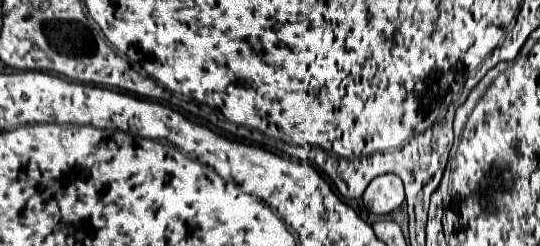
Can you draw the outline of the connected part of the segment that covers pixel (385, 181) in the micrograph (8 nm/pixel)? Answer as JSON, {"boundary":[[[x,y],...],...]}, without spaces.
{"boundary":[[[393,173],[375,177],[363,193],[363,203],[365,203],[367,211],[371,211],[375,215],[391,213],[393,209],[397,209],[403,203],[403,199],[405,199],[403,181]]]}

